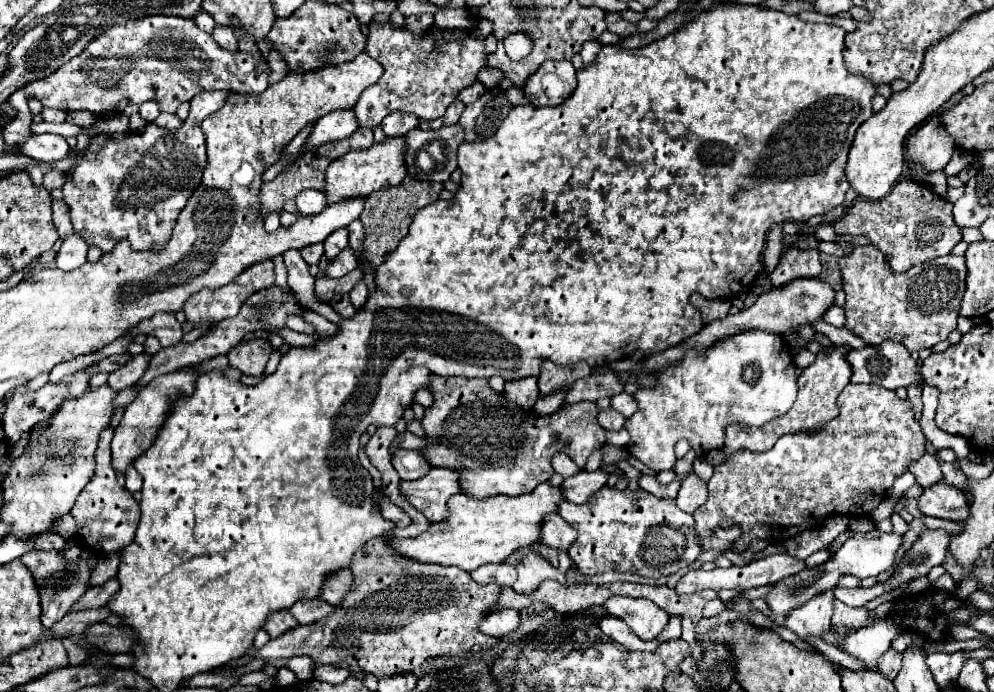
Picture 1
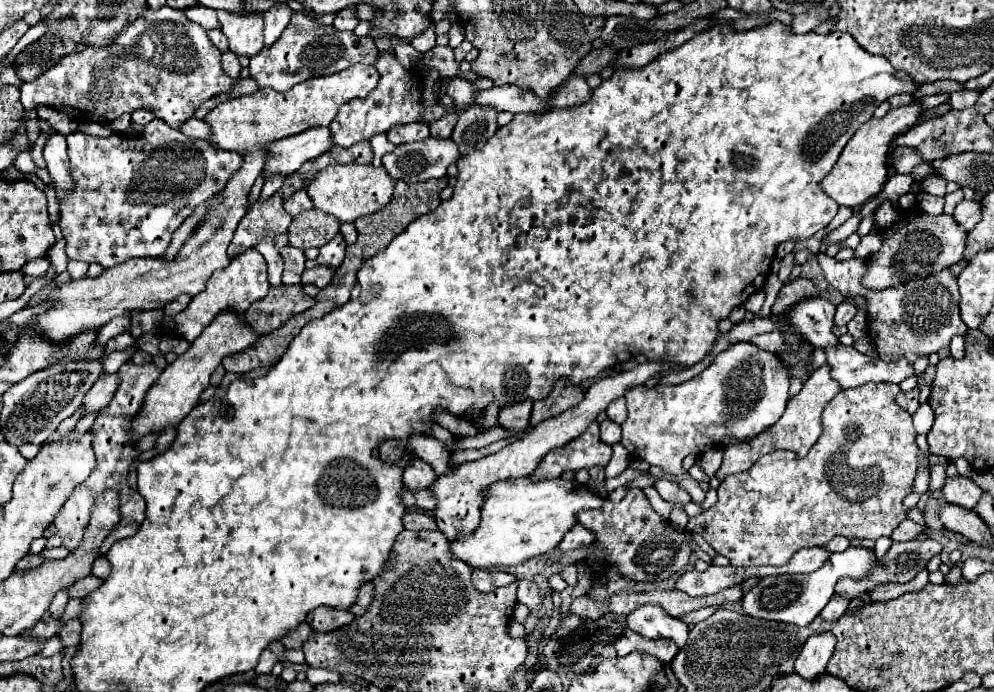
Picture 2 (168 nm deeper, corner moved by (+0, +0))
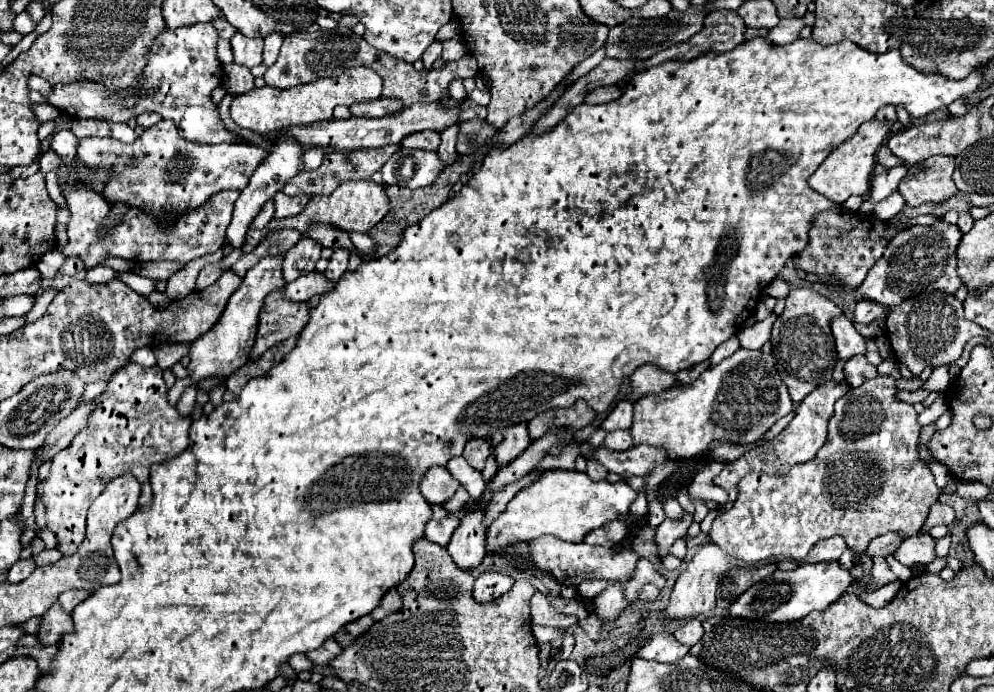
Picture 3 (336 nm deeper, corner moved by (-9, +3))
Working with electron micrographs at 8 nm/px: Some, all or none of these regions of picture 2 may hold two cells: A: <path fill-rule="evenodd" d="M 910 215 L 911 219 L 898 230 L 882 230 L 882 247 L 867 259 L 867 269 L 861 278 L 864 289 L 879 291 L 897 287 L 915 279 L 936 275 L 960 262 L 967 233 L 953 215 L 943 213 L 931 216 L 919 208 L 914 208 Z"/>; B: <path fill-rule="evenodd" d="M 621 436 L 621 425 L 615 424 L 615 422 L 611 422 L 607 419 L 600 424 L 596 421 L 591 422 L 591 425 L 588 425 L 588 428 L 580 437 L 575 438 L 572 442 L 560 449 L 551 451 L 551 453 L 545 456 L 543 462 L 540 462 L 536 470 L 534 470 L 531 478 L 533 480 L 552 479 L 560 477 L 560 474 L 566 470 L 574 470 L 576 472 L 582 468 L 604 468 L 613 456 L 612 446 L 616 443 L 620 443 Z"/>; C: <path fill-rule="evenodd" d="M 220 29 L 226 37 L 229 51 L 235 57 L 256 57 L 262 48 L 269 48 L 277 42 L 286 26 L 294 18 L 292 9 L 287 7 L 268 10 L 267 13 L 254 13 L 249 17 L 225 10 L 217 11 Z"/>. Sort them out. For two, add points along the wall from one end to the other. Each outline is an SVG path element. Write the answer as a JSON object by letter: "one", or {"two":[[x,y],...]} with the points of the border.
{"A":"one","B":{"two":[[599,424],[599,438],[611,446]]},"C":{"two":[[263,13],[262,39],[265,47]]}}

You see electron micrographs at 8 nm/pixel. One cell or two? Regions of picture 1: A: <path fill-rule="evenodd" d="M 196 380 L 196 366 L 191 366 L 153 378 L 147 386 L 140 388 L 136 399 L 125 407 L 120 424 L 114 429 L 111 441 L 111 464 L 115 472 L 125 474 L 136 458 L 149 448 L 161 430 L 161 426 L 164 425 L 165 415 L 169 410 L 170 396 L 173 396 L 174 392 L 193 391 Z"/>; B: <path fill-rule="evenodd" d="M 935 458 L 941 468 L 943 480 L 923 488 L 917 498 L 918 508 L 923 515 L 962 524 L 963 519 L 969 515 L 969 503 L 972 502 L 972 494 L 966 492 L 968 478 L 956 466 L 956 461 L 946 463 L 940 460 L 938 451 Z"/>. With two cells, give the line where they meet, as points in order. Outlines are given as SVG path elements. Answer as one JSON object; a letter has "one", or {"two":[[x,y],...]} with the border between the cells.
{"A":"one","B":{"two":[[943,479],[955,485],[969,502]]}}

